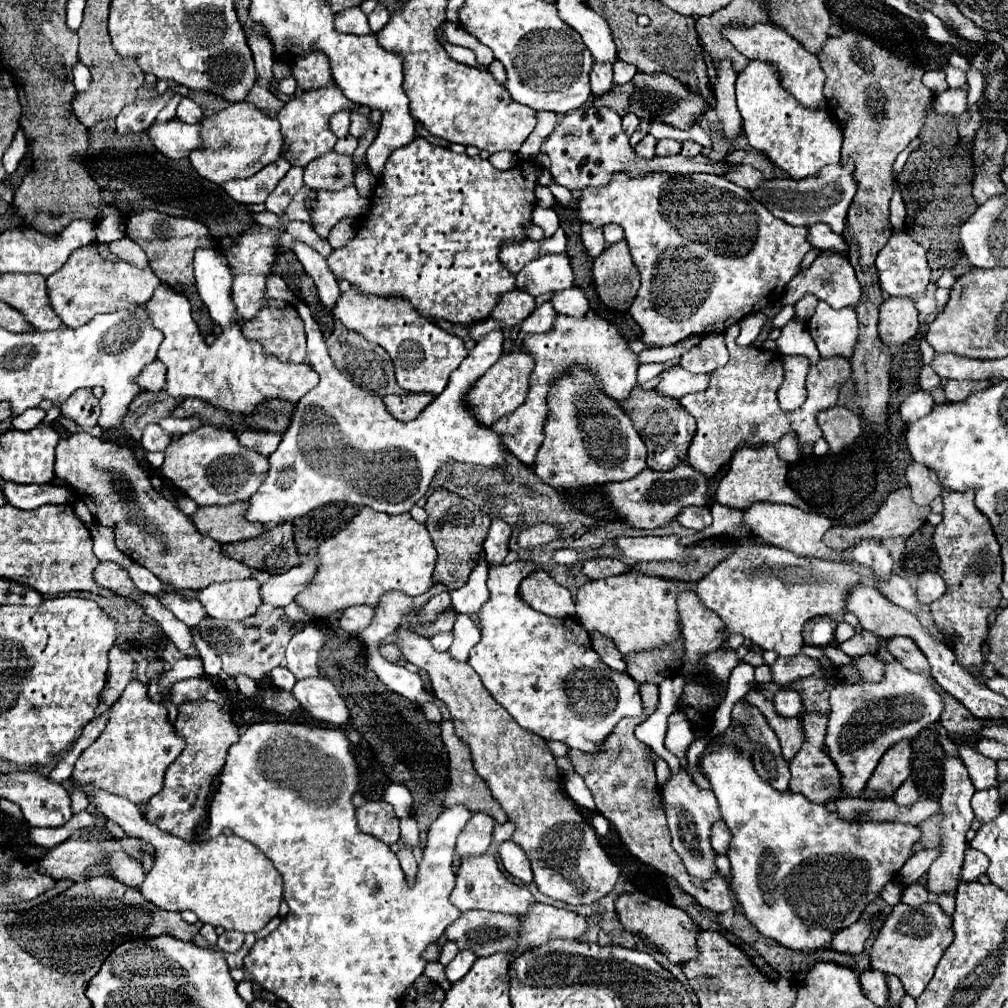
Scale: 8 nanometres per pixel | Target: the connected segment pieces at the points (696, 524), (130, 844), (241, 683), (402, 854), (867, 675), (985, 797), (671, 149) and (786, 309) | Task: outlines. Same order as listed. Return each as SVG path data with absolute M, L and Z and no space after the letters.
M686 507L684 511L680 511L676 521L680 525L684 525L684 527L700 531L700 529L704 529L704 527L708 527L712 523L710 507Z
M122 837L122 847L124 851L128 851L128 855L140 859L142 857L142 851L148 851L148 853L154 853L154 849L148 845L148 843L142 843L134 837Z
M236 675L236 685L238 685L238 691L246 697L252 697L258 693L258 687L256 687L256 681L254 679L248 679L246 675Z
M402 847L398 853L398 861L400 861L400 867L404 869L404 873L406 873L406 879L408 879L408 883L412 883L414 881L414 875L416 875L416 859L414 859L414 851L408 851L408 847Z
M862 655L862 657L854 657L846 667L852 667L858 673L860 681L878 681L884 677L886 663L876 655Z
M992 787L988 791L976 791L972 797L972 809L976 813L976 819L980 823L992 821L1002 811L1002 801L998 797L998 787Z
M664 139L664 141L658 141L658 145L656 145L656 153L658 153L660 157L666 157L666 155L674 155L674 153L678 153L680 147L682 147L682 145L680 145L678 141Z
M784 305L782 309L780 309L780 313L774 317L774 321L772 321L772 327L778 327L778 329L782 329L790 319L794 317L794 305Z

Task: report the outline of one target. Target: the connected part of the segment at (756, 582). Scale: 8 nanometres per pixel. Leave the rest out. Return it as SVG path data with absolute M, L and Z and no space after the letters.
M742 539L740 547L724 559L710 575L706 575L700 583L696 583L696 593L702 603L718 613L730 633L740 633L760 649L772 649L780 657L798 655L804 641L802 641L802 625L818 615L832 615L844 611L844 595L850 585L860 583L860 577L844 563L822 561L822 559L806 559L796 557L786 549L778 549L772 545L758 545L750 539Z

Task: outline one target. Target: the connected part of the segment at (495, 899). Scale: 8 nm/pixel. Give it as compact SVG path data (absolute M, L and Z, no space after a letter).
M478 855L478 857L464 857L462 865L456 873L456 887L450 893L450 901L460 909L486 909L486 911L500 911L500 913L526 913L528 907L534 903L534 897L528 889L510 883L504 873L500 871L494 855Z

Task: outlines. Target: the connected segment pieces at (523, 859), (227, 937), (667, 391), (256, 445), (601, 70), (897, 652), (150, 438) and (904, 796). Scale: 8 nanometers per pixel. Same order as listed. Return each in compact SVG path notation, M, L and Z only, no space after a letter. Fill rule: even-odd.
M512 841L500 843L498 855L500 855L500 859L502 859L504 869L506 869L512 877L516 877L516 879L520 879L520 881L524 881L524 883L532 883L530 861L528 861L528 857L524 855L524 851L522 851L516 843L512 843Z
M226 931L218 937L218 949L224 953L238 951L242 947L242 943L244 943L244 935L236 933L236 931Z
M672 365L660 373L660 383L656 391L664 397L680 399L688 393L698 393L708 387L708 375L694 375L680 365Z
M242 431L242 433L238 433L238 441L240 441L242 447L254 449L260 455L268 457L270 453L276 451L276 447L282 441L282 437L272 435L272 433L260 433L260 431Z
M594 63L592 73L590 73L590 85L592 85L592 95L594 97L600 97L600 95L608 93L608 89L614 87L614 81L612 81L612 65Z
M894 637L888 641L888 651L910 671L924 671L924 675L928 675L932 679L930 673L930 663L926 659L926 655L918 649L918 645L908 639L908 637Z
M148 425L142 433L142 447L146 451L164 451L170 445L172 437L160 429L160 425Z
M908 779L908 781L904 781L902 785L900 785L900 789L894 793L894 803L896 805L914 805L916 801L918 801L918 789L916 789L916 785L912 783L912 779Z

